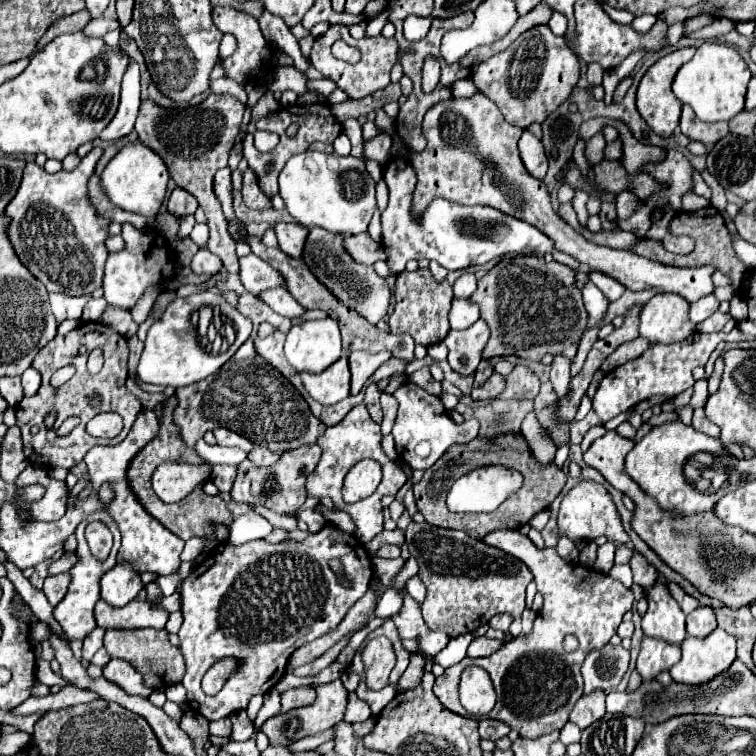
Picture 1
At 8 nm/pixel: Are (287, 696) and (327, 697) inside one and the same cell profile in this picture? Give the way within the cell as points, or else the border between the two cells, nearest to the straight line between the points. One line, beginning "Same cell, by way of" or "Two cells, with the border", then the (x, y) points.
Two cells, with the border (282, 712), (288, 713), (288, 711), (291, 711), (292, 709), (312, 705), (312, 703), (314, 703), (317, 697), (315, 688)

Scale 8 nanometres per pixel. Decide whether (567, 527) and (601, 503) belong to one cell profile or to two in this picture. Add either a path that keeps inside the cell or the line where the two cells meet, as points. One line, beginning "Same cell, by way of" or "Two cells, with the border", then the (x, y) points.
Same cell, by way of (586, 518)

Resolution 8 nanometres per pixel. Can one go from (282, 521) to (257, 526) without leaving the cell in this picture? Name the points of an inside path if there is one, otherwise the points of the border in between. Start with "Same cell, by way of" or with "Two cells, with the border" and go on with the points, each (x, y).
Two cells, with the border (252, 510), (254, 510), (255, 513), (257, 513), (258, 515), (261, 515), (261, 517), (267, 519), (272, 524), (273, 528)

